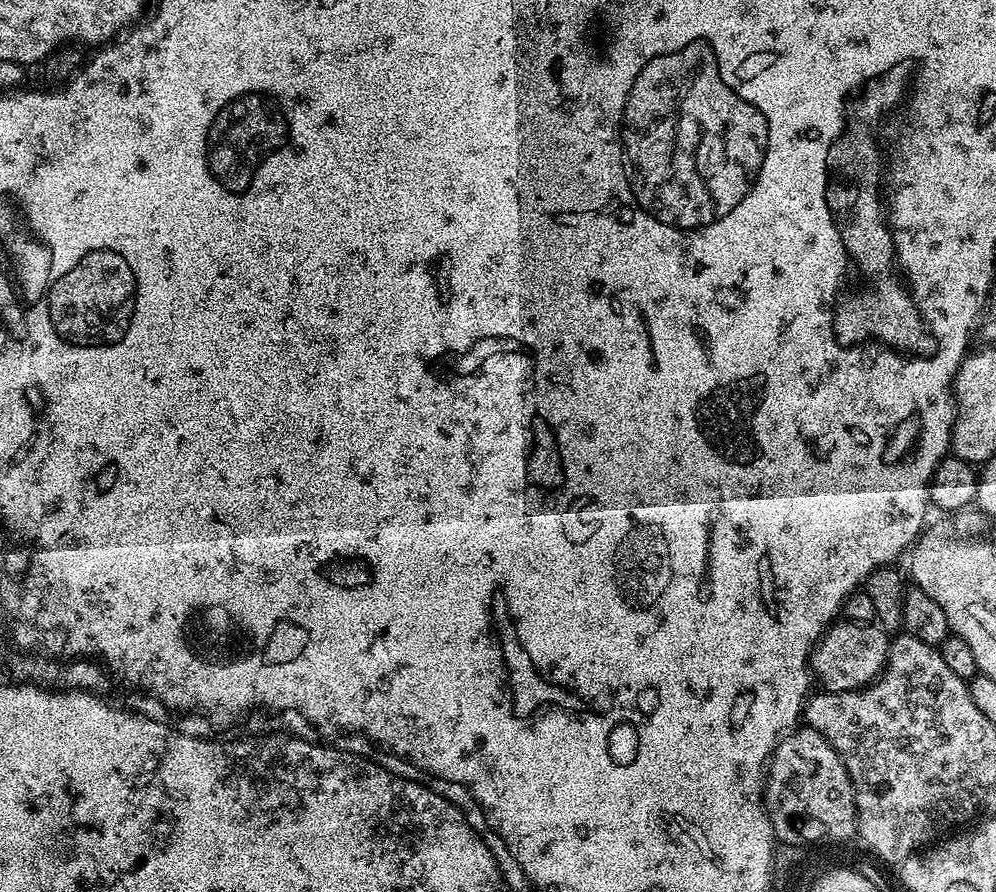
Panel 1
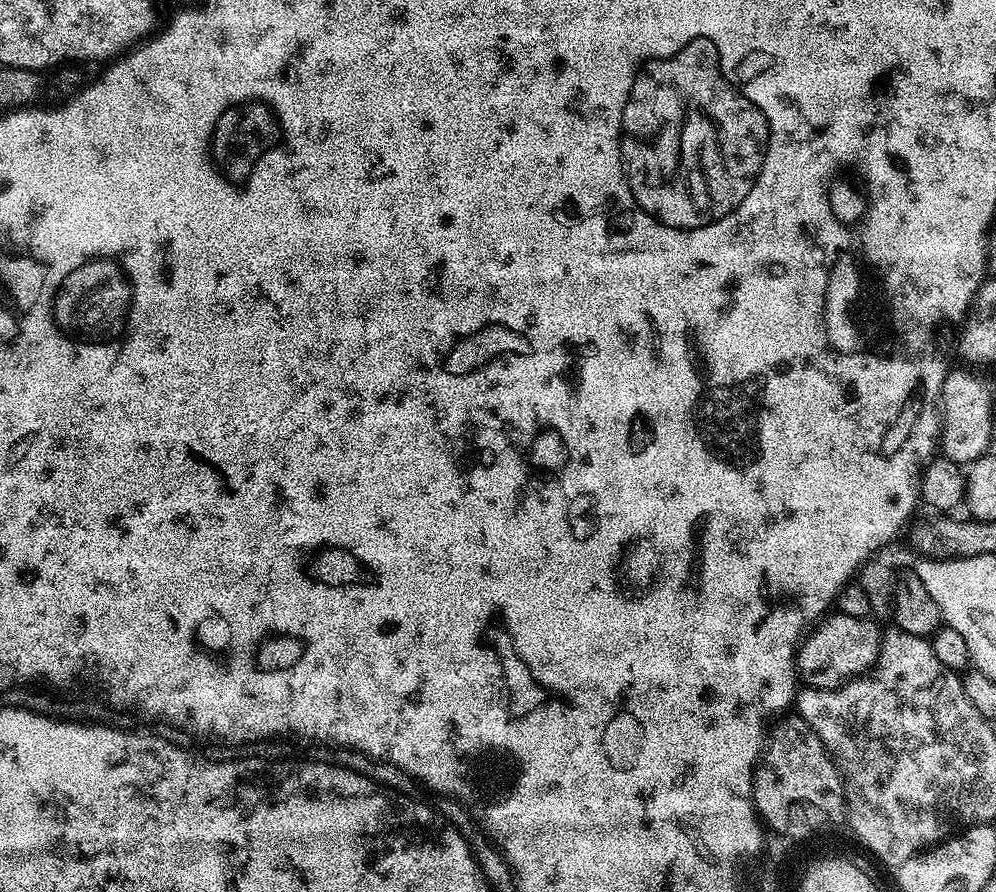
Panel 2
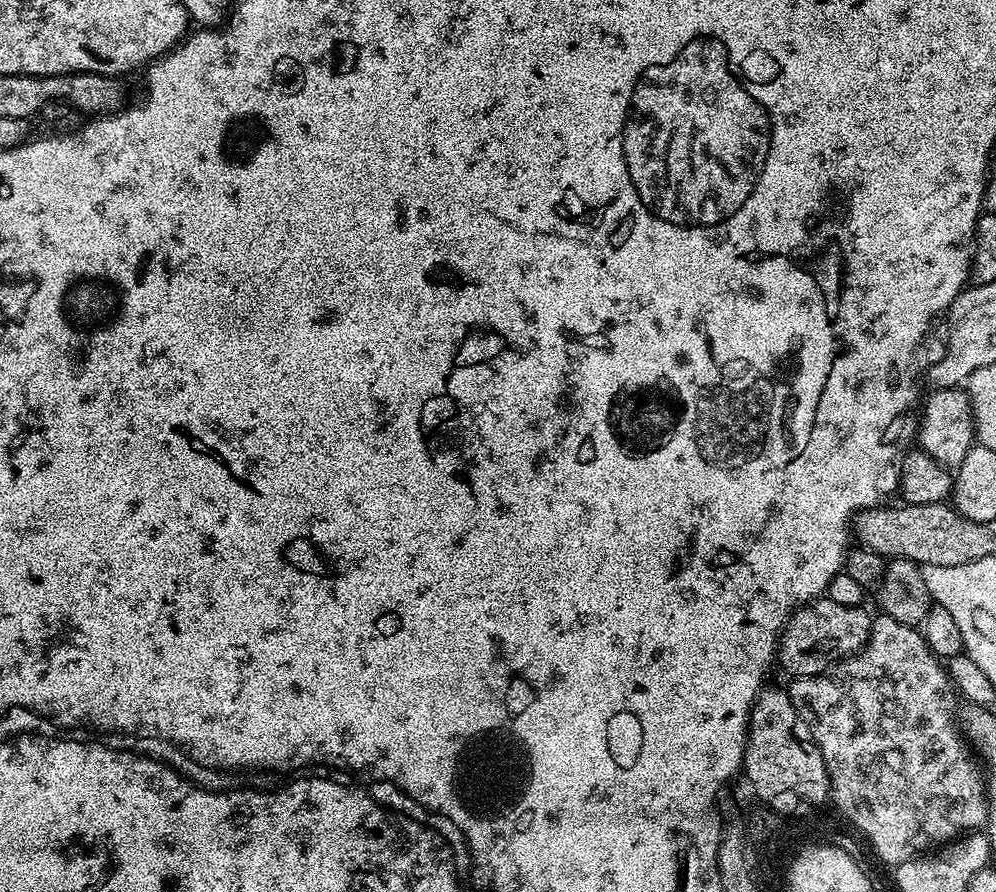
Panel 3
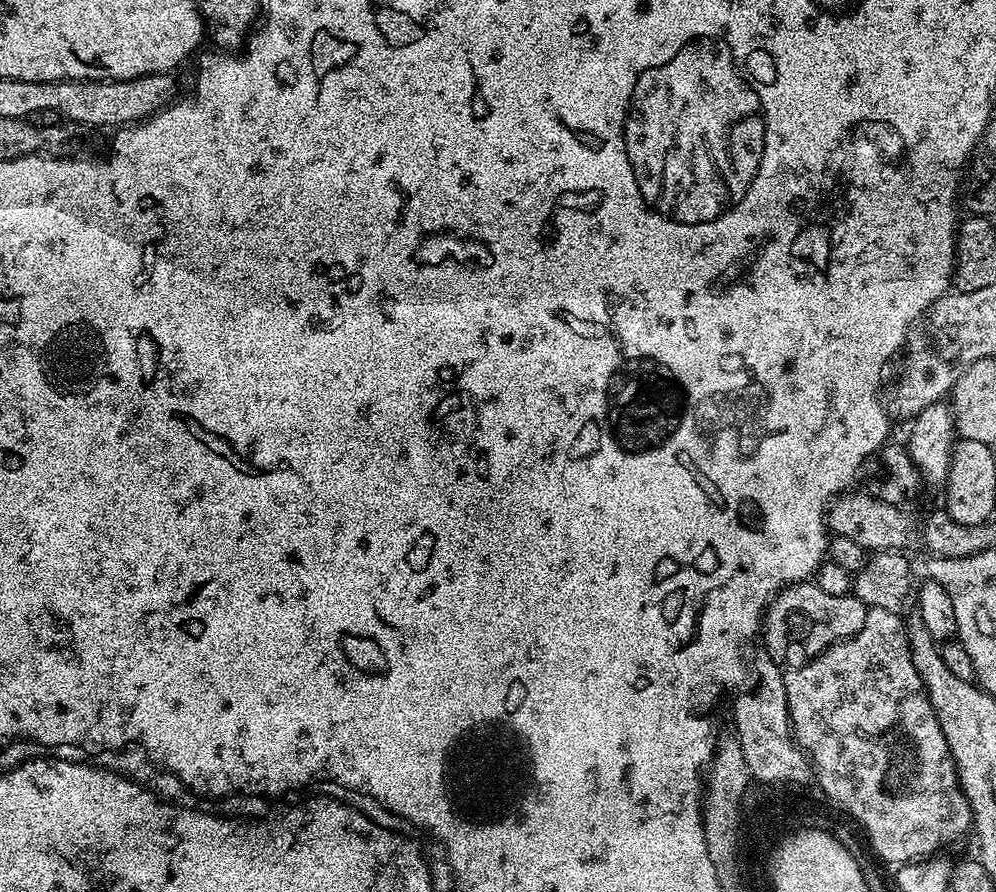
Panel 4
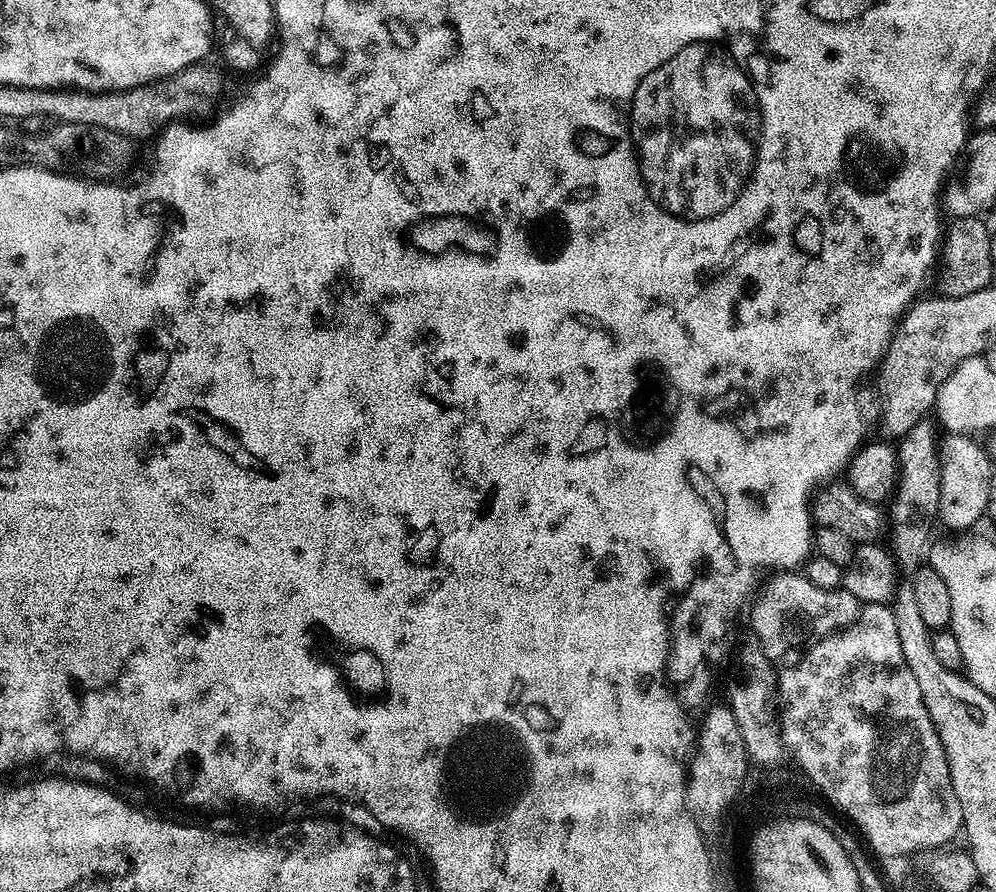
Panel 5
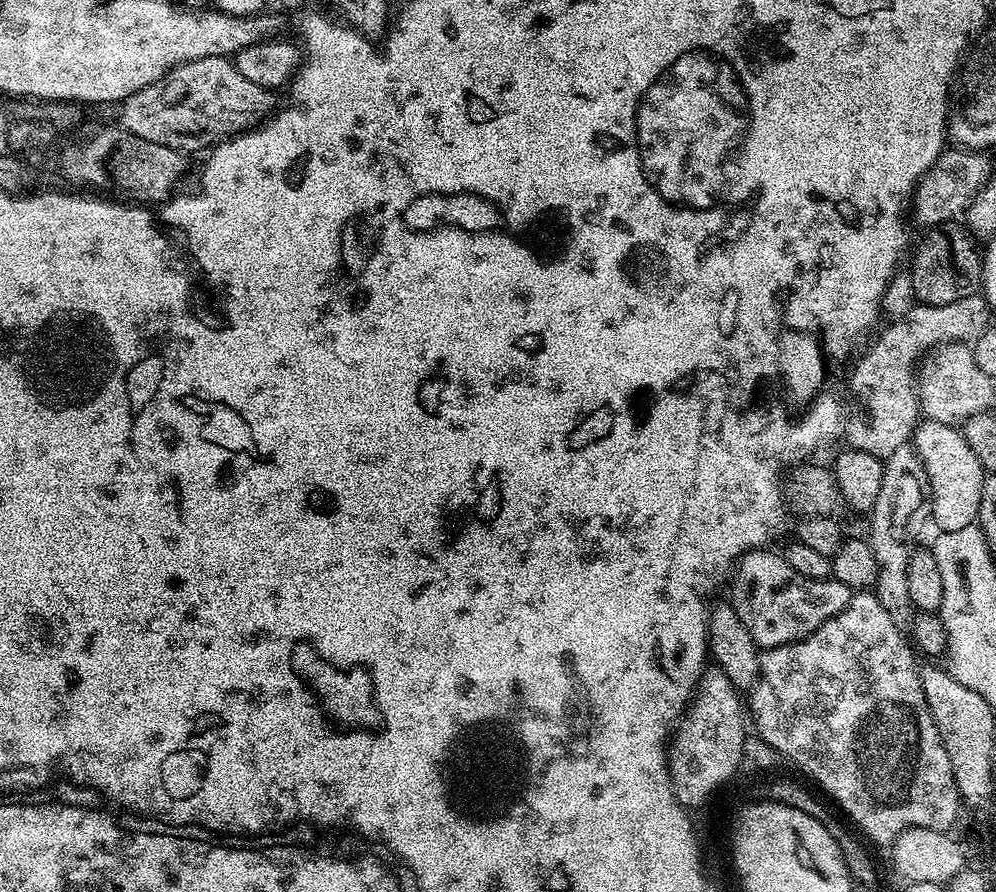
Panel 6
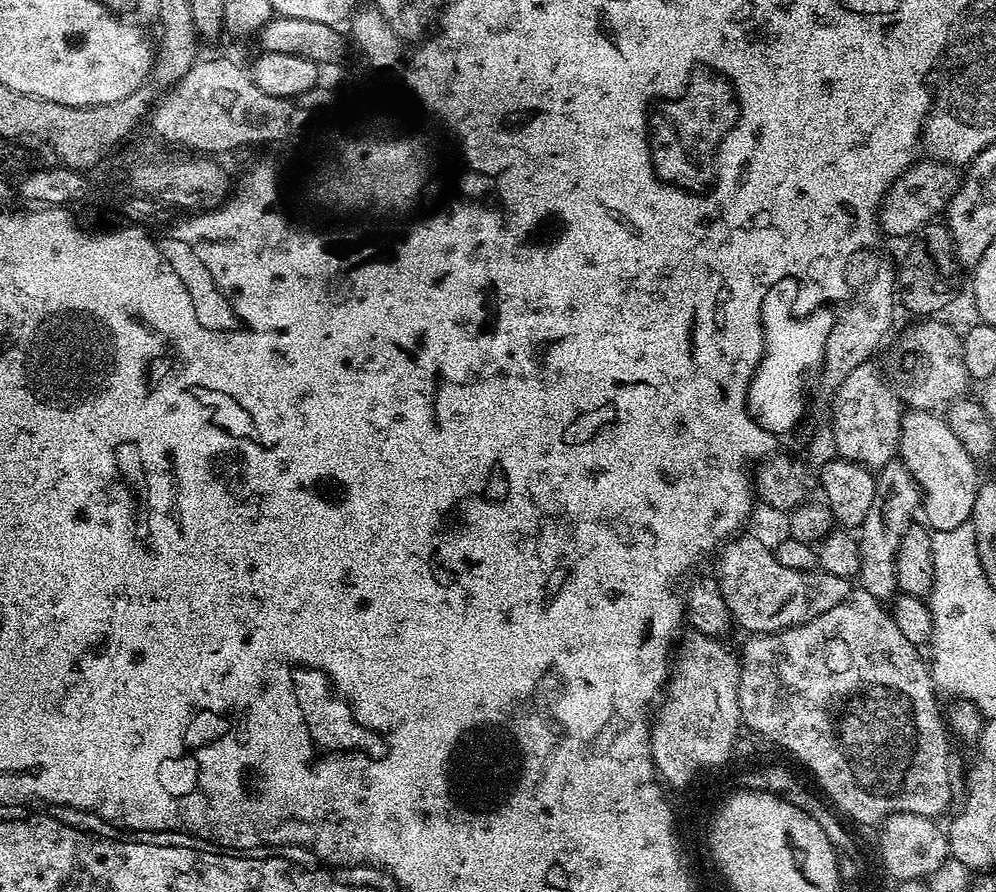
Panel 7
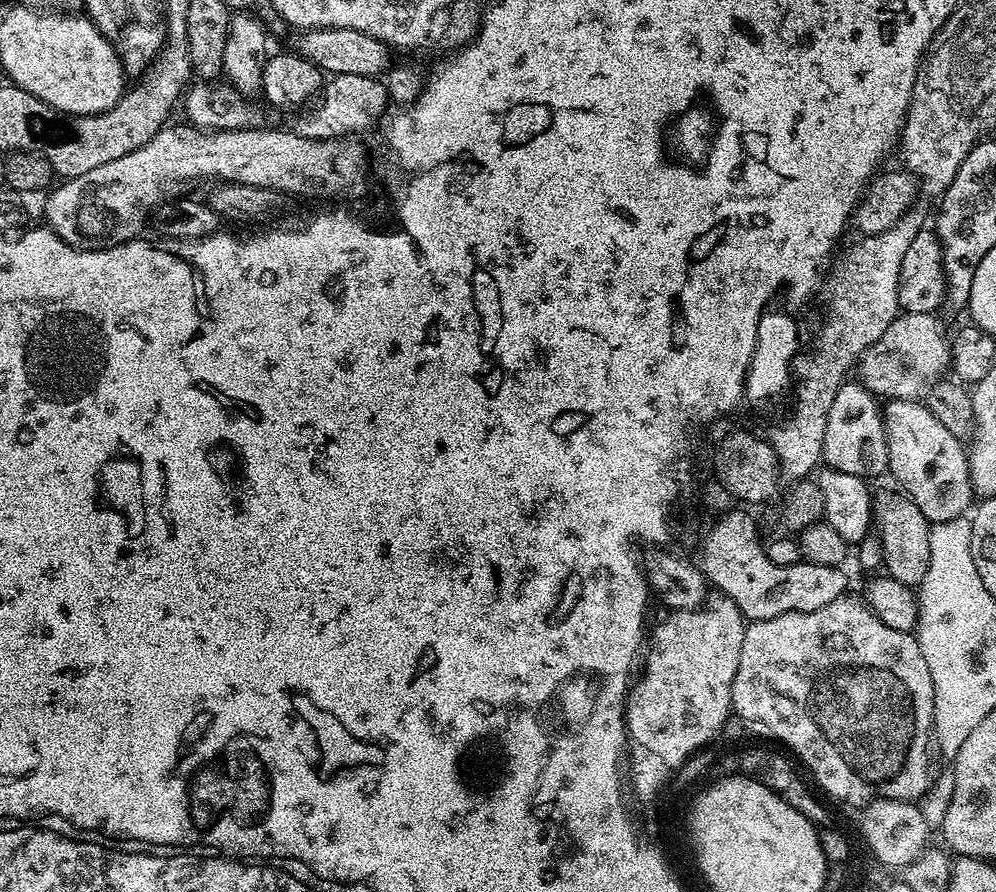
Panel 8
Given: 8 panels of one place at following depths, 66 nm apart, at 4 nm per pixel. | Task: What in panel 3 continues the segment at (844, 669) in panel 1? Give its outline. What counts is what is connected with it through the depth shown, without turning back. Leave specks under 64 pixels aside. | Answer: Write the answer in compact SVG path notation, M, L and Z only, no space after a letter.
M821 598L805 604L803 608L796 609L792 613L792 617L788 619L788 623L784 625L783 632L780 633L779 667L784 667L789 672L789 677L792 678L818 676L829 671L841 660L853 656L855 652L864 647L864 643L868 641L868 635L872 629L874 616L873 613L868 613L865 608L864 606L842 605L827 598Z

